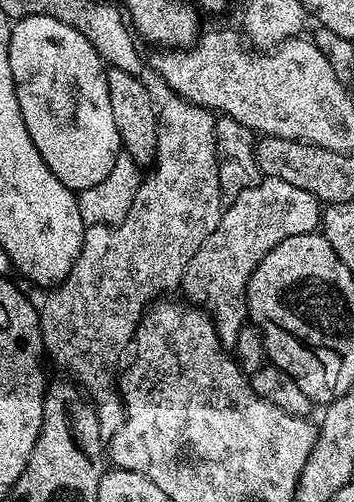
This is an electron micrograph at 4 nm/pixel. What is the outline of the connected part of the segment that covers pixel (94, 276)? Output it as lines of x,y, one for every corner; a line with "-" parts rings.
169,98
165,105
160,105
157,113
158,120
158,148
157,156
151,165
151,173
146,175
141,181
139,190
135,194
135,202
131,202
131,210
127,214
127,218
123,218
121,224
90,224
86,227
85,237
83,238
83,246
79,250
79,258
75,258
75,266
71,266
71,274
67,274
67,278
62,284
56,285
48,293
49,296
45,300
45,305
40,305
39,315
41,317
41,337
43,338
43,346
45,347
45,356
53,359
65,373
68,374
83,389
84,395
91,401
91,407
97,414
97,421
101,427
102,437
108,438
114,436
119,430
119,426
123,426
125,421
125,406
121,402
121,394
119,391
119,365
122,363
121,355
126,355
127,349
132,345
137,335
137,324
142,316
145,315
147,309
158,298
164,297
172,288
176,289
181,283
183,274
187,270
187,262
191,262
191,258
195,258
195,254
203,246
203,242
207,242
207,238
211,238
211,234
215,230
215,226
219,226
221,221
221,213
223,211
223,201
221,199
221,182
219,178
219,166
217,164
216,154
216,124
218,117
210,112
207,108
200,108
198,104
193,104
190,100
180,98

